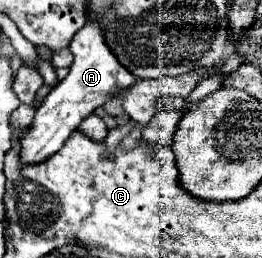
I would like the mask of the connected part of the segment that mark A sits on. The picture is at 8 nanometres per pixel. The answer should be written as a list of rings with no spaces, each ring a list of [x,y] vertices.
[[[101,18],[89,20],[87,26],[83,26],[75,34],[69,50],[75,56],[75,60],[71,64],[71,72],[67,74],[65,80],[61,80],[49,92],[49,96],[37,108],[37,112],[35,112],[33,122],[29,124],[29,128],[19,134],[19,144],[21,144],[19,156],[21,156],[21,164],[39,164],[39,162],[51,158],[65,144],[65,140],[71,136],[71,132],[75,132],[77,126],[97,106],[105,104],[109,98],[113,98],[121,90],[129,88],[129,84],[133,84],[133,80],[137,80],[117,60],[117,56],[107,46],[105,34],[103,34],[103,28],[101,28]]]

